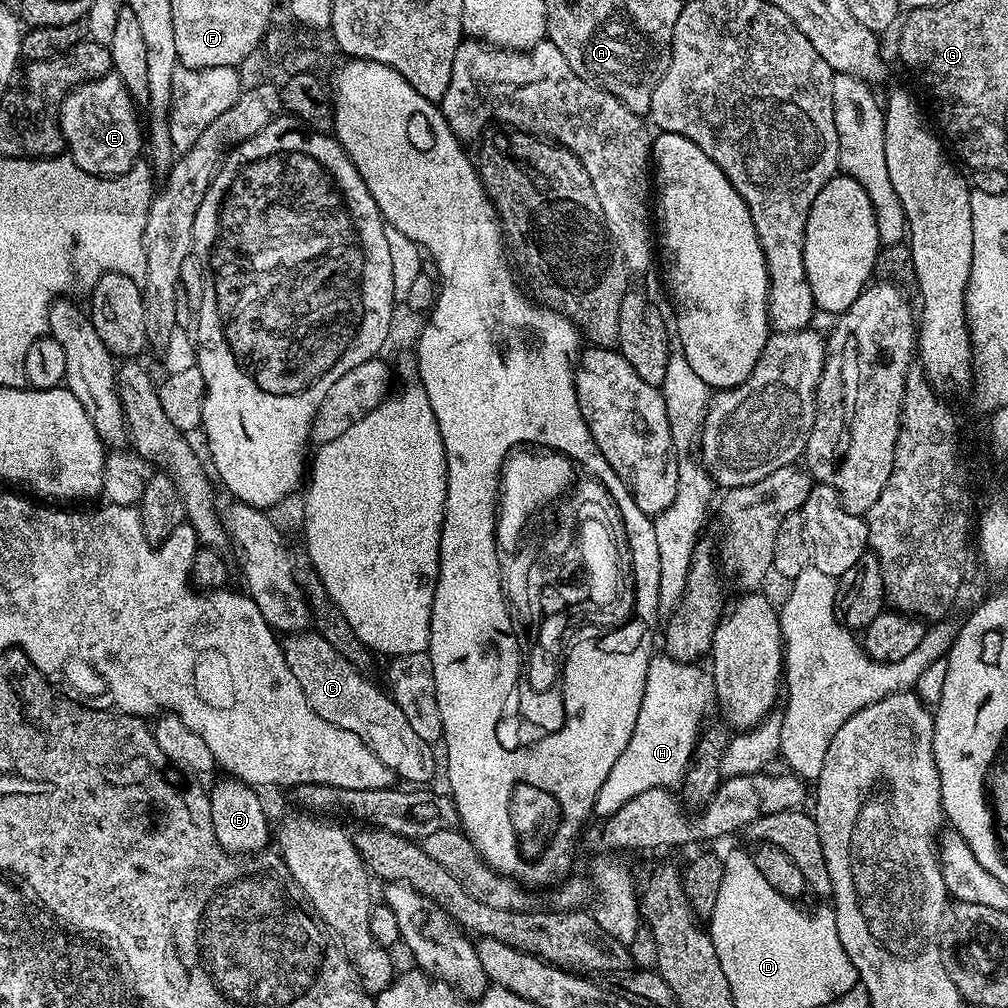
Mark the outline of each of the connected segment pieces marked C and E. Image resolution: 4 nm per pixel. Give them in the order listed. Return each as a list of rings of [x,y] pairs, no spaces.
[[[305,630],[289,635],[282,644],[286,666],[290,666],[290,674],[298,678],[298,686],[302,686],[302,694],[306,694],[309,706],[326,722],[338,726],[342,730],[350,730],[350,734],[358,734],[390,770],[396,772],[401,781],[412,786],[424,786],[436,772],[436,756],[432,753],[433,745],[414,734],[402,710],[395,704],[387,691],[379,692],[338,651],[330,646],[315,630]]]
[[[109,74],[76,85],[60,104],[60,133],[64,136],[67,155],[92,176],[107,178],[129,172],[141,159],[140,148],[142,152],[146,144],[142,120],[140,124],[135,107],[124,79],[118,75]]]

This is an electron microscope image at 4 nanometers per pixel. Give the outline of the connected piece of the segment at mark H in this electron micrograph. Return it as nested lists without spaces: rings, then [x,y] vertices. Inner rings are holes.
[[[654,654],[646,666],[646,686],[643,688],[642,706],[638,710],[638,722],[634,722],[634,734],[630,734],[630,742],[626,742],[626,750],[618,754],[618,762],[614,762],[610,774],[606,774],[606,782],[602,782],[602,790],[596,795],[595,815],[600,818],[613,816],[630,798],[642,794],[642,790],[655,788],[671,789],[679,785],[692,763],[692,752],[696,749],[696,737],[705,723],[704,715],[717,703],[716,683],[707,667],[699,668],[699,663],[678,662],[667,654]]]

